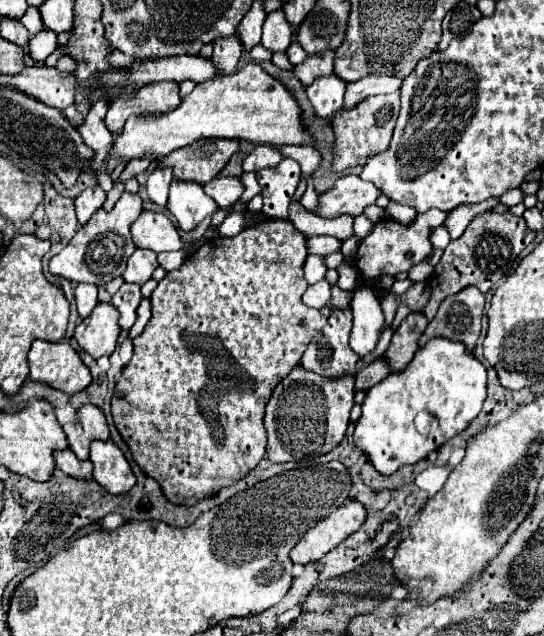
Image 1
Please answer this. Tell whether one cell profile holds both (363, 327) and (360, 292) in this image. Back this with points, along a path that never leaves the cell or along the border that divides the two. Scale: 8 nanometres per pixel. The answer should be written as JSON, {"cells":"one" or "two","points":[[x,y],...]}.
{"cells":"one","points":[[365,310]]}

